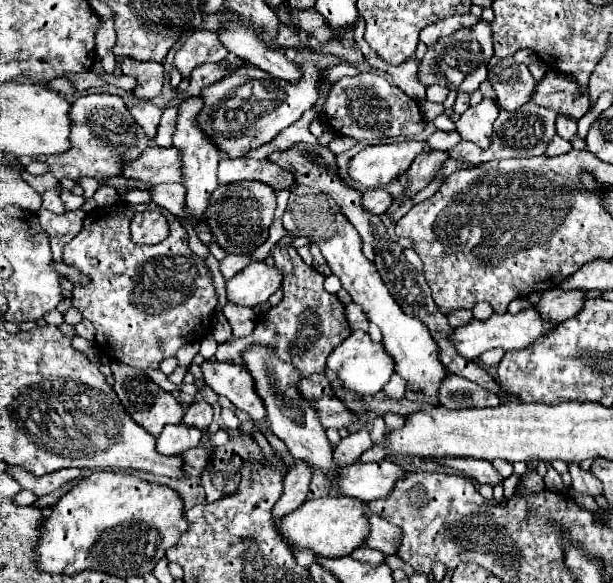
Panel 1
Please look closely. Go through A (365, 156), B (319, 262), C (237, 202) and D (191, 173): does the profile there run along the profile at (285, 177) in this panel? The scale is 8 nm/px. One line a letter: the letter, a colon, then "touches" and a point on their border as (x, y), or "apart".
A: apart
B: apart
C: touches (251, 180)
D: touches (217, 170)

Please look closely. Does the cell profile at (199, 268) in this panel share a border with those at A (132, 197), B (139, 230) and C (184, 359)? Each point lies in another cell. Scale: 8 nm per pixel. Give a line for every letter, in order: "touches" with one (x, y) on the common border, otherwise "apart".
A: touches (126, 202)
B: touches (148, 244)
C: touches (185, 343)

